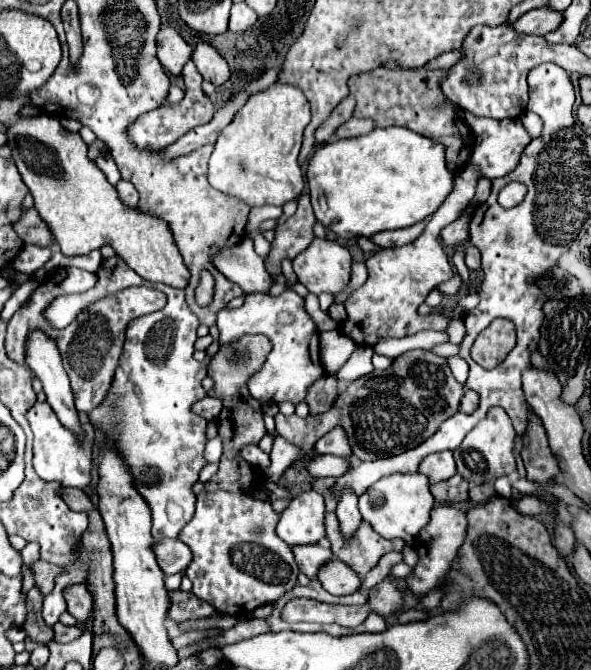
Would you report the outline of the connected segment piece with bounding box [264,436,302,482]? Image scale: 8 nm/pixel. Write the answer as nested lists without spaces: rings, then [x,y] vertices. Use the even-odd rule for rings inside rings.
[[[278,436],[274,440],[274,448],[270,452],[270,466],[264,470],[266,474],[266,480],[268,482],[278,482],[280,474],[290,466],[294,464],[296,460],[302,460],[302,450],[296,448],[296,444],[290,444],[286,438]]]

